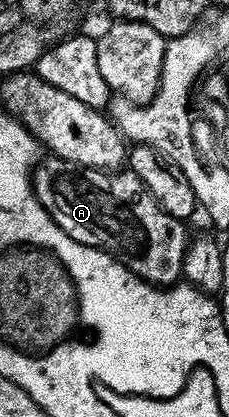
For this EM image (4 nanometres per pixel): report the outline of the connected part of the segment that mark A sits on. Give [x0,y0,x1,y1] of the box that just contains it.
[32,156,190,288]

